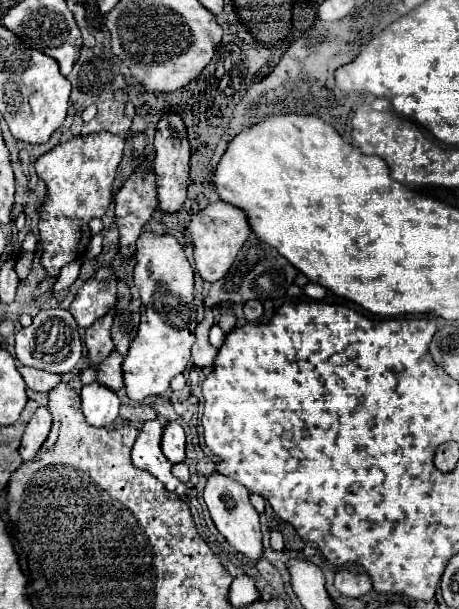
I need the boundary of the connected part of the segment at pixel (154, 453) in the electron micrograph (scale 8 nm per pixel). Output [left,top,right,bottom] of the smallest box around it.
[132,420,196,496]

